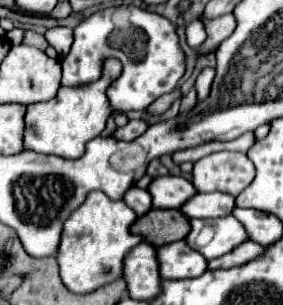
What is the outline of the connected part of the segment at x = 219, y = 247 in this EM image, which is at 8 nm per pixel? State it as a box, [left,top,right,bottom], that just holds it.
[186,217,248,259]

